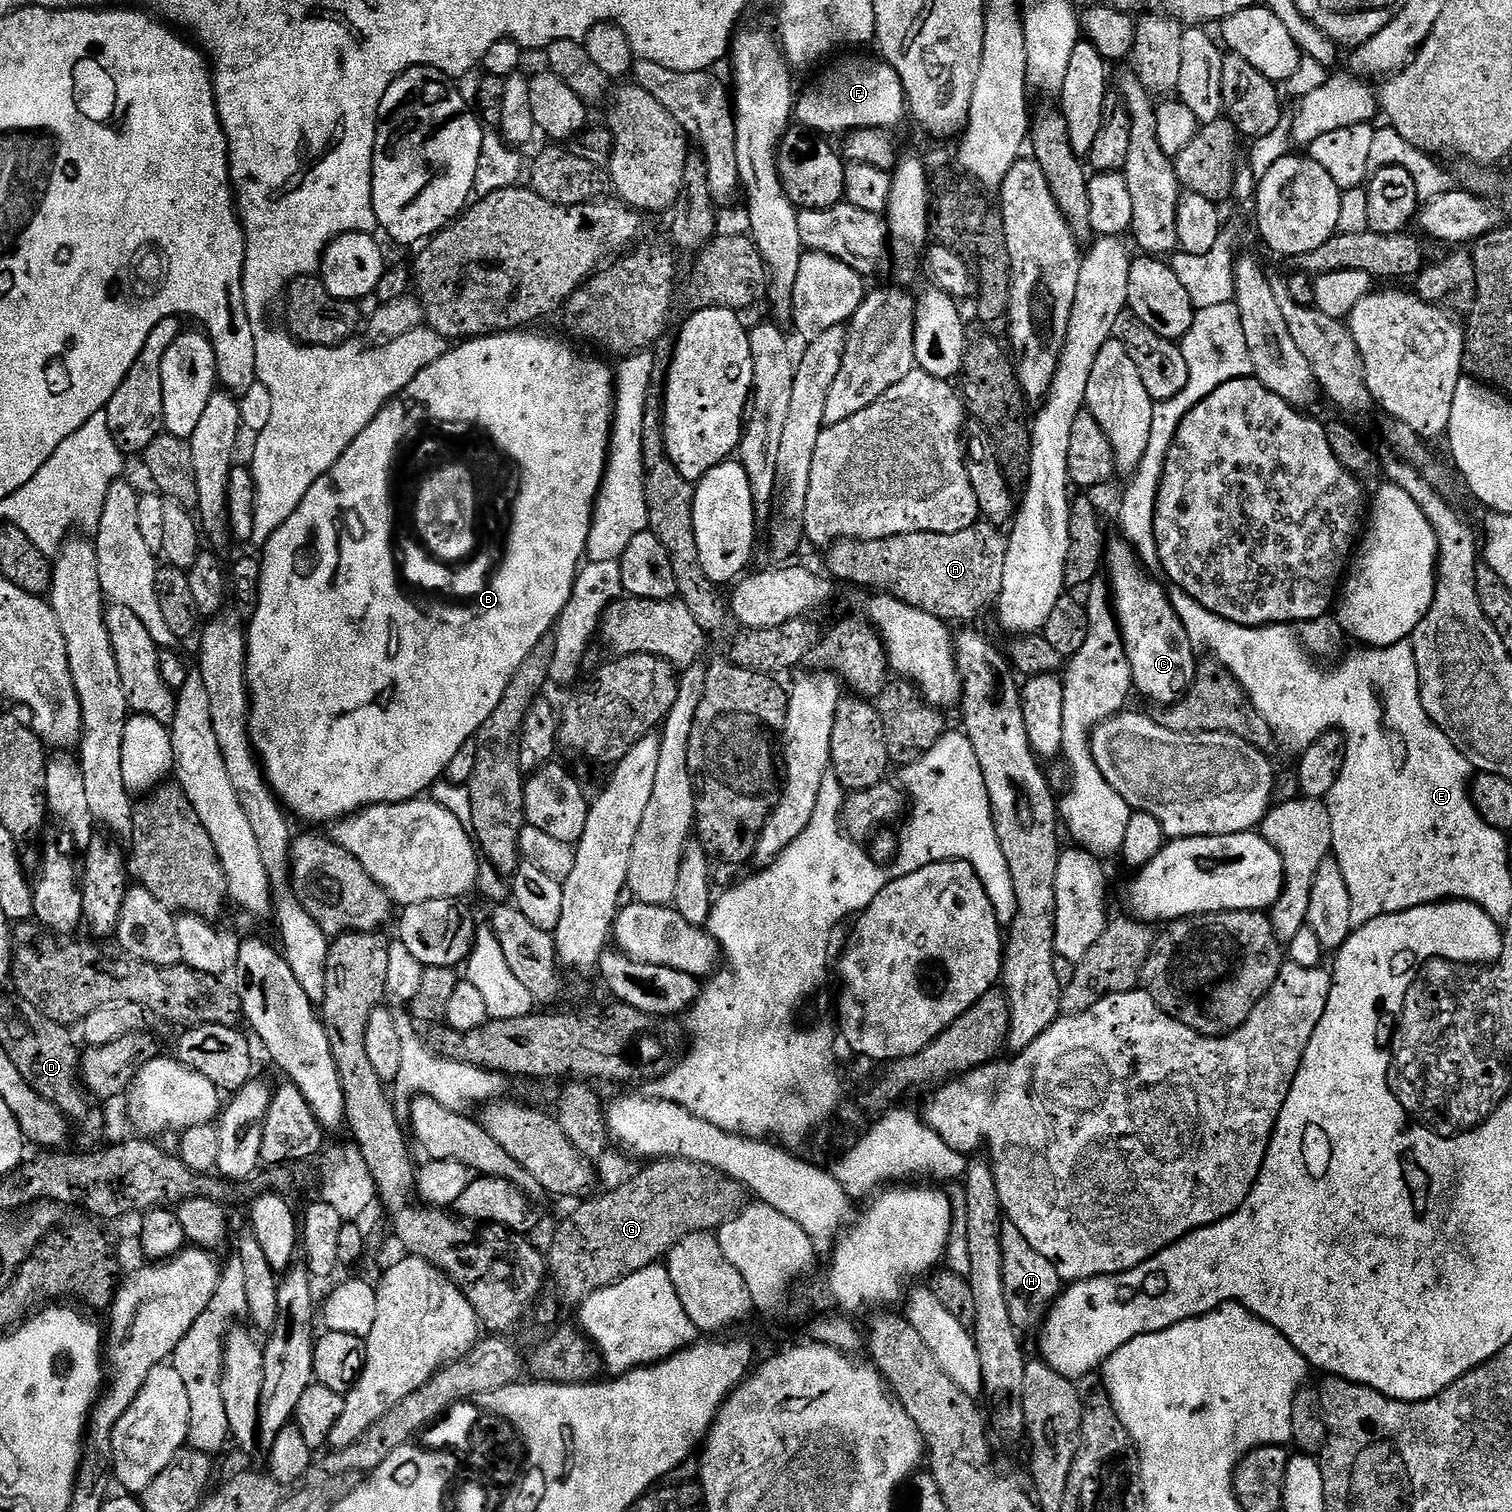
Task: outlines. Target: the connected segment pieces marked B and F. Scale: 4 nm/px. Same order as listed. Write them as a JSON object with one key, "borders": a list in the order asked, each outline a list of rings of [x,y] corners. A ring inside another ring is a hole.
{"borders":[[[[517,330],[517,331],[514,331],[514,332],[498,332],[498,333],[496,333],[496,335],[495,335],[495,336],[477,336],[477,337],[475,337],[475,338],[473,338],[473,339],[471,339],[471,340],[465,340],[465,341],[463,341],[463,342],[460,342],[460,343],[457,343],[457,344],[456,344],[456,345],[455,345],[455,346],[452,346],[452,347],[449,347],[449,349],[448,349],[448,351],[447,351],[447,352],[445,352],[445,353],[444,353],[444,356],[443,356],[443,357],[442,357],[442,358],[438,358],[438,362],[434,362],[434,363],[433,363],[433,364],[431,364],[431,365],[430,365],[430,366],[426,366],[426,370],[422,370],[422,371],[421,371],[421,372],[420,372],[420,373],[419,373],[419,374],[418,374],[418,378],[414,378],[414,382],[410,382],[410,386],[406,386],[406,390],[402,390],[402,391],[401,391],[401,392],[400,392],[400,393],[398,393],[398,394],[397,394],[397,395],[396,395],[396,397],[394,397],[394,398],[393,398],[393,400],[390,400],[390,401],[388,401],[388,403],[387,403],[387,404],[385,404],[385,405],[384,405],[384,408],[383,408],[383,409],[382,409],[382,411],[380,411],[380,412],[379,412],[379,413],[378,413],[378,415],[376,415],[376,417],[375,417],[375,418],[374,418],[374,422],[370,422],[370,426],[366,426],[366,430],[362,430],[362,434],[358,434],[358,438],[354,438],[354,442],[350,442],[350,443],[349,443],[349,444],[348,444],[348,449],[347,449],[347,450],[346,450],[346,451],[345,451],[345,452],[344,452],[344,453],[343,453],[343,454],[342,454],[342,458],[338,458],[338,462],[334,462],[334,466],[330,466],[330,470],[329,470],[329,471],[328,471],[328,472],[327,472],[327,473],[326,473],[326,474],[322,474],[322,478],[318,478],[318,482],[314,482],[314,486],[310,486],[310,490],[306,490],[306,498],[302,498],[302,502],[301,502],[301,503],[300,503],[300,505],[299,505],[299,506],[298,506],[298,510],[294,510],[294,514],[290,514],[290,518],[286,518],[286,522],[282,522],[282,526],[278,526],[278,530],[274,530],[274,534],[273,534],[273,535],[272,535],[272,536],[271,536],[271,537],[270,537],[270,539],[269,539],[269,540],[267,540],[267,542],[265,542],[265,544],[263,544],[263,546],[262,546],[262,552],[264,552],[264,556],[263,556],[263,555],[262,555],[262,559],[261,559],[261,560],[260,560],[260,593],[259,593],[259,594],[258,594],[258,602],[257,602],[257,603],[256,603],[256,613],[255,613],[255,614],[254,614],[254,615],[252,615],[252,616],[251,616],[251,618],[250,618],[250,619],[249,619],[249,620],[248,620],[248,621],[247,621],[247,624],[246,624],[246,635],[247,635],[247,637],[248,637],[248,690],[249,690],[249,693],[250,693],[250,711],[249,711],[249,714],[248,714],[248,736],[249,736],[249,738],[250,738],[250,739],[251,739],[251,740],[252,740],[252,746],[253,746],[253,748],[255,748],[255,750],[256,750],[256,755],[257,755],[257,757],[258,757],[258,759],[259,759],[259,762],[260,762],[260,767],[261,767],[261,768],[263,768],[263,770],[264,770],[264,777],[266,777],[266,778],[267,778],[267,780],[268,780],[268,785],[270,785],[270,786],[271,786],[271,788],[272,788],[272,790],[273,790],[273,792],[275,792],[275,793],[276,793],[276,798],[277,798],[277,800],[279,800],[279,801],[280,801],[280,803],[281,803],[281,804],[283,804],[283,805],[284,805],[284,807],[285,807],[285,809],[287,809],[287,811],[288,811],[288,812],[289,812],[289,813],[291,813],[291,815],[292,815],[292,816],[293,816],[293,817],[295,817],[295,816],[294,816],[294,815],[296,815],[296,816],[297,816],[297,818],[298,818],[298,819],[300,819],[300,820],[305,820],[305,822],[306,822],[306,823],[308,823],[308,824],[325,824],[325,826],[328,826],[328,825],[331,825],[331,824],[332,824],[332,823],[333,823],[333,822],[335,822],[335,821],[337,821],[337,820],[342,820],[342,819],[344,819],[344,817],[346,817],[346,816],[350,816],[350,815],[352,815],[352,813],[354,813],[354,812],[358,812],[358,811],[360,811],[360,809],[361,809],[361,808],[369,808],[369,806],[371,806],[371,805],[372,805],[372,804],[401,804],[401,803],[402,803],[402,801],[403,801],[403,800],[415,800],[415,799],[417,799],[417,798],[420,798],[420,797],[423,797],[423,796],[424,796],[424,795],[425,795],[425,793],[427,793],[427,792],[428,792],[428,791],[429,791],[429,789],[431,789],[431,787],[432,787],[432,785],[433,785],[433,784],[435,784],[435,783],[437,783],[437,781],[439,781],[439,780],[440,780],[440,779],[441,779],[441,777],[443,777],[443,776],[444,776],[444,775],[445,775],[445,772],[446,772],[446,770],[447,770],[447,767],[448,767],[448,766],[450,766],[450,760],[451,760],[451,759],[452,759],[452,758],[453,758],[453,757],[454,757],[454,754],[456,754],[456,753],[458,753],[458,750],[459,750],[459,747],[460,747],[460,746],[462,746],[462,744],[463,744],[463,743],[464,743],[464,742],[466,742],[466,741],[467,741],[467,740],[471,740],[471,739],[473,739],[473,737],[475,737],[475,734],[476,734],[476,732],[477,732],[477,731],[478,731],[478,730],[479,730],[479,728],[480,728],[480,727],[481,727],[481,726],[482,726],[482,722],[486,722],[486,718],[490,718],[490,714],[494,714],[494,706],[498,706],[498,702],[502,702],[502,694],[506,694],[506,686],[510,686],[510,678],[514,678],[514,670],[518,670],[518,666],[522,666],[522,662],[523,662],[523,661],[524,661],[524,660],[525,660],[525,658],[527,658],[527,656],[528,656],[528,655],[529,655],[529,654],[530,654],[530,650],[534,650],[534,646],[538,646],[538,642],[539,642],[539,641],[540,641],[540,640],[543,640],[543,639],[545,639],[545,637],[547,637],[547,636],[548,636],[548,635],[549,635],[549,633],[551,633],[551,632],[552,632],[552,631],[553,631],[553,628],[554,628],[554,625],[555,625],[555,624],[556,624],[556,622],[557,622],[557,620],[558,620],[558,618],[559,618],[559,616],[560,616],[560,615],[562,615],[562,614],[563,614],[563,608],[564,608],[564,607],[565,607],[565,606],[566,606],[566,604],[567,604],[567,602],[568,602],[568,599],[569,599],[569,598],[570,598],[570,596],[571,596],[571,592],[572,592],[572,587],[573,587],[573,586],[574,586],[574,584],[575,584],[575,582],[576,582],[576,580],[577,580],[577,579],[578,579],[578,573],[576,573],[576,563],[578,563],[578,562],[579,562],[579,560],[580,560],[580,559],[581,559],[581,560],[582,560],[582,561],[583,561],[583,560],[584,560],[584,559],[585,559],[585,556],[586,556],[586,549],[587,549],[587,546],[588,546],[588,539],[589,539],[589,538],[590,538],[590,530],[591,530],[591,529],[592,529],[592,509],[593,509],[593,508],[595,508],[595,507],[596,507],[596,496],[597,496],[597,495],[598,495],[598,494],[599,494],[599,493],[600,493],[600,484],[601,484],[601,482],[602,482],[602,481],[603,481],[603,480],[604,480],[604,467],[606,467],[606,465],[608,465],[608,444],[609,444],[609,442],[610,442],[610,441],[611,441],[611,440],[612,440],[612,409],[613,409],[613,407],[614,407],[614,372],[613,372],[613,369],[612,369],[612,368],[611,368],[611,367],[610,367],[610,368],[609,368],[609,369],[608,369],[608,368],[607,368],[607,366],[606,366],[606,365],[604,365],[604,364],[603,364],[603,362],[602,362],[602,361],[600,361],[600,360],[595,360],[595,358],[594,358],[594,357],[592,357],[592,356],[576,356],[576,352],[575,352],[575,350],[574,350],[574,349],[572,349],[572,348],[571,348],[571,346],[570,346],[570,345],[568,345],[568,344],[567,344],[567,342],[566,342],[566,341],[564,341],[564,340],[559,340],[559,338],[558,338],[558,337],[556,337],[556,336],[543,336],[543,334],[542,334],[542,333],[540,333],[540,332],[532,332],[532,331],[536,331],[536,330]],[[388,484],[396,484],[396,488],[400,488],[400,496],[404,496],[404,500],[400,500],[400,504],[404,504],[404,528],[392,528],[392,524],[400,524],[400,520],[396,520],[396,512],[392,512],[392,511],[390,511],[390,494],[391,494],[391,492],[392,492],[392,488],[388,488]],[[403,568],[412,568],[412,576],[408,576],[408,577],[406,577],[406,578],[405,578],[405,580],[403,580],[403,578],[402,578],[402,577],[400,577],[400,571],[402,571],[402,570],[403,570]]],[[[880,58],[876,60],[840,60],[837,64],[832,64],[820,77],[816,84],[812,84],[804,92],[804,97],[798,100],[798,120],[805,129],[816,130],[820,120],[824,123],[824,128],[828,132],[847,133],[861,126],[870,128],[891,129],[891,124],[896,124],[900,120],[900,108],[902,112],[902,89],[898,74],[886,66],[885,61]]]]}

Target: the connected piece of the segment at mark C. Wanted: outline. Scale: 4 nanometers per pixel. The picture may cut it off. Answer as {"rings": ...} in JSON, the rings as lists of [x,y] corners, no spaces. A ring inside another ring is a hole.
{"rings":[[[1123,538],[1106,548],[1106,576],[1111,585],[1111,603],[1124,640],[1125,652],[1133,672],[1135,691],[1159,706],[1176,704],[1196,681],[1197,649],[1186,634],[1178,614],[1172,609],[1169,593],[1147,576],[1136,549]]]}

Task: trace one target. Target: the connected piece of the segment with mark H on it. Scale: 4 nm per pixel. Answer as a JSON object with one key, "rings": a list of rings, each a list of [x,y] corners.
{"rings":[[[1007,1222],[1000,1225],[1002,1238],[1002,1286],[1006,1290],[1006,1306],[1010,1306],[1010,1322],[1018,1330],[1035,1329],[1043,1321],[1051,1308],[1053,1300],[1062,1291],[1062,1281],[1054,1262],[1050,1258],[1042,1258],[1026,1238],[1018,1230],[1018,1226]]]}

